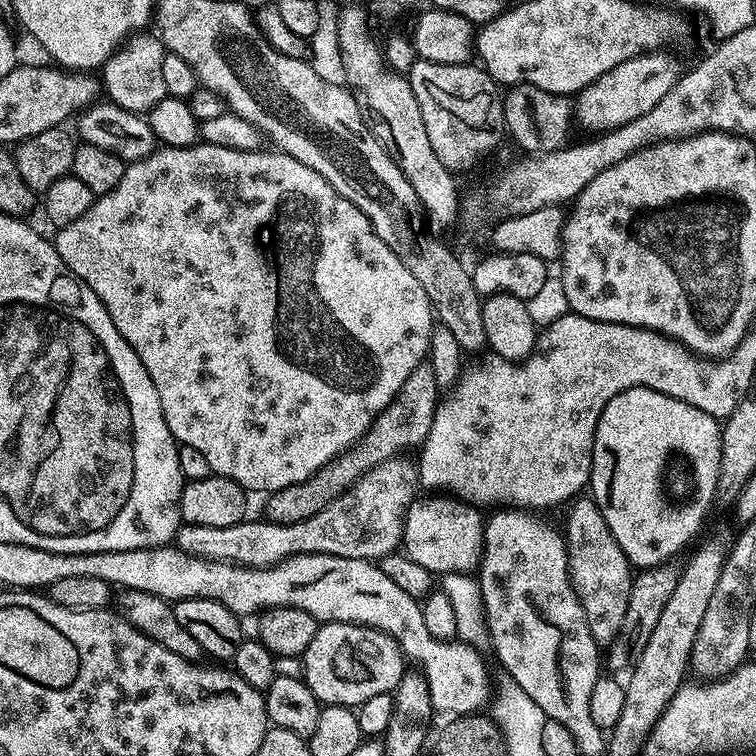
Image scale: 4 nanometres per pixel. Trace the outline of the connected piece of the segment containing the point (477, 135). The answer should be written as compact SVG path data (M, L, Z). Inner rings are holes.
M417 58L406 75L410 86L414 90L414 98L418 98L418 110L422 110L422 122L426 122L426 134L430 138L430 146L434 146L434 154L438 154L438 159L441 160L442 166L446 166L454 174L461 174L460 172L466 171L467 168L474 167L483 156L490 155L499 146L500 139L505 139L506 129L504 126L504 101L502 99L502 92L496 81L493 80L492 75L489 72L485 72L483 67L477 66L472 62L466 64L439 64L433 60Z

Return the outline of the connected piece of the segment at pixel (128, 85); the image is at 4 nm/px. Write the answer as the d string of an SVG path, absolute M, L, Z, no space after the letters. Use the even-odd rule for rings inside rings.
M141 30L129 36L102 65L102 88L107 99L127 112L147 114L168 95L162 79L162 58L166 49L155 35L147 36L148 34Z

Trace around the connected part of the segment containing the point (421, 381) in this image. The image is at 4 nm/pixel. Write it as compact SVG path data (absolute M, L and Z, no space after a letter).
M425 362L410 370L410 378L402 382L402 390L374 418L374 422L345 452L339 452L326 466L322 466L306 482L294 482L294 486L286 486L282 490L271 493L264 504L263 515L269 524L293 524L314 518L334 498L338 498L350 486L362 478L374 466L391 460L392 457L406 452L406 448L419 449L430 434L430 426L434 422L436 405L441 399L442 390L434 382L434 370Z

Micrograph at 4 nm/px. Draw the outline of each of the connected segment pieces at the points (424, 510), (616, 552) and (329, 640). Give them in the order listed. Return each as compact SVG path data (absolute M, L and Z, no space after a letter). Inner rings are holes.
M444 494L432 499L436 500L428 500L425 504L413 502L408 507L408 515L404 518L403 551L411 560L418 562L418 566L426 566L426 570L434 574L471 573L484 554L486 520L481 509Z
M580 498L572 506L568 514L568 529L562 532L568 550L568 577L572 580L574 594L586 614L590 634L597 645L608 646L622 630L634 569L622 546L618 546L610 534L610 526L606 526L606 518L602 518L596 501Z
M321 623L317 627L314 638L310 638L310 646L306 646L302 661L302 679L308 683L313 694L320 699L321 705L343 704L344 707L351 709L366 702L366 698L374 698L374 694L395 692L398 682L406 671L406 657L394 642L394 638L390 638L377 628L368 628L365 624Z

